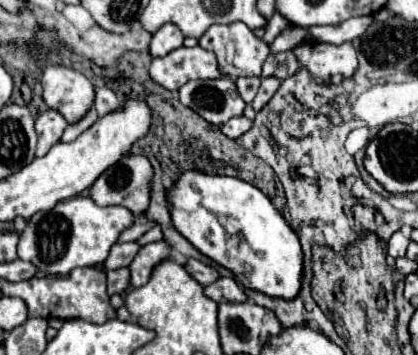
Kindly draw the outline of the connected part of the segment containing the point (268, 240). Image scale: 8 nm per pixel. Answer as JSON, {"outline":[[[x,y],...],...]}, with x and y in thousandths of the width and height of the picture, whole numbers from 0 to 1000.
{"outline":[[[445,482],[421,510],[416,532],[402,538],[407,600],[416,639],[493,724],[517,735],[522,746],[550,758],[560,780],[589,808],[622,820],[646,837],[665,837],[679,848],[699,848],[718,831],[722,808],[722,752],[727,713],[718,679],[699,639],[684,628],[679,606],[651,577],[651,566],[608,521],[569,504],[569,499],[517,499],[488,493],[474,482]]]}

